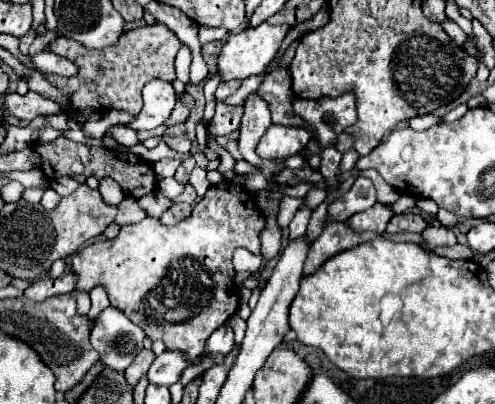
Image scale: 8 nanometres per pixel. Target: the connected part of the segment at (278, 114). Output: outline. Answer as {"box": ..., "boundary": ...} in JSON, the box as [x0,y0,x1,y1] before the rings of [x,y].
{"box":[255,67,303,125],"boundary":[[[275,67],[265,77],[265,81],[261,83],[261,87],[257,89],[255,95],[269,103],[273,123],[279,123],[279,125],[303,125],[303,119],[299,119],[299,115],[291,113],[295,95],[293,95],[293,89],[291,89],[291,75],[289,75],[287,69]]]}

